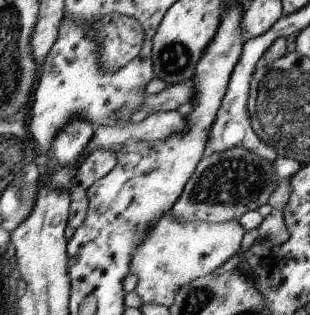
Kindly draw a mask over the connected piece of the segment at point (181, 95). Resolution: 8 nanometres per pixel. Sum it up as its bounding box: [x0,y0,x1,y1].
[144,81,195,113]

